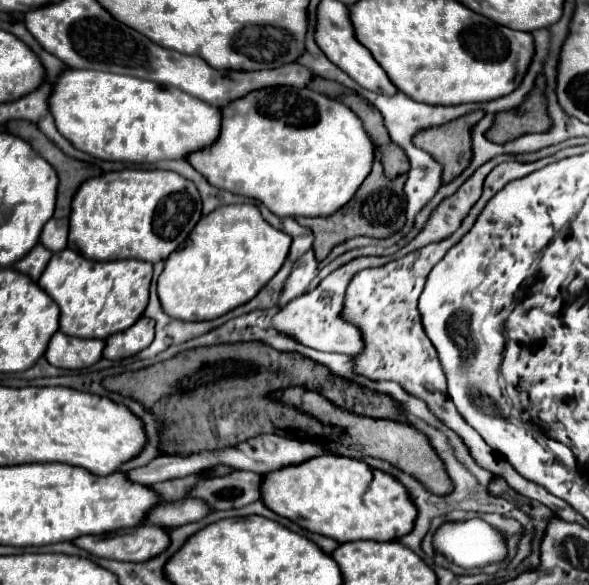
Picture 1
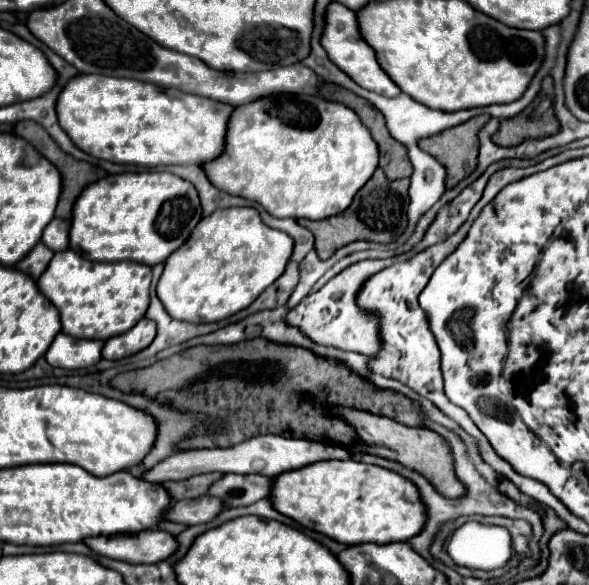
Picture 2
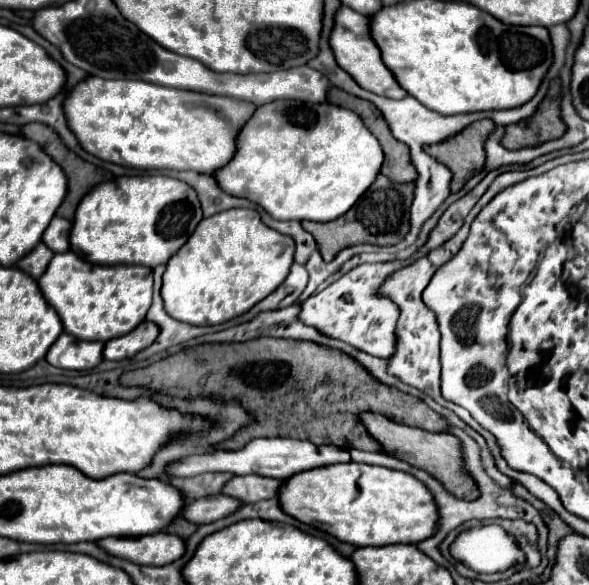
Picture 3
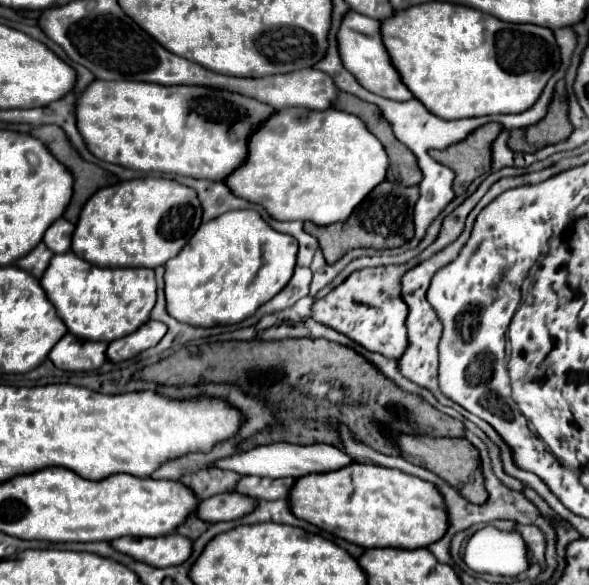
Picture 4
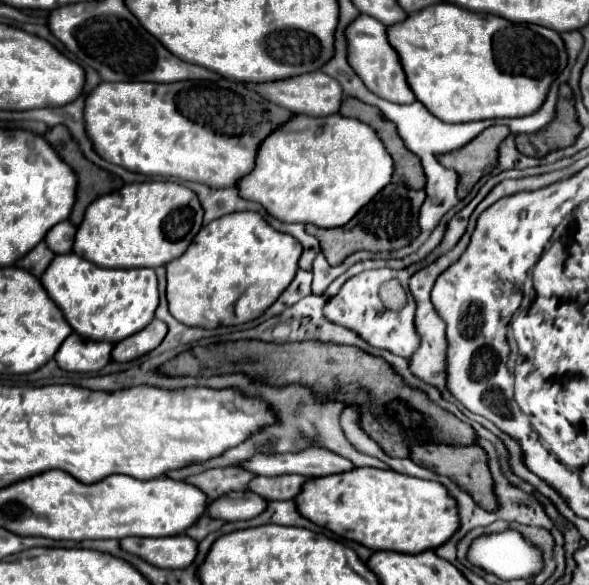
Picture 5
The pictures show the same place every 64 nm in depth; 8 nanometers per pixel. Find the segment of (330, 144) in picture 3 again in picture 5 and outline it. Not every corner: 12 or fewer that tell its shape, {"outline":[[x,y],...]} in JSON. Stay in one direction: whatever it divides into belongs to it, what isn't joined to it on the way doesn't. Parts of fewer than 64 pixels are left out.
{"outline":[[296,114],[264,140],[242,198],[338,228],[386,188],[368,124]]}

